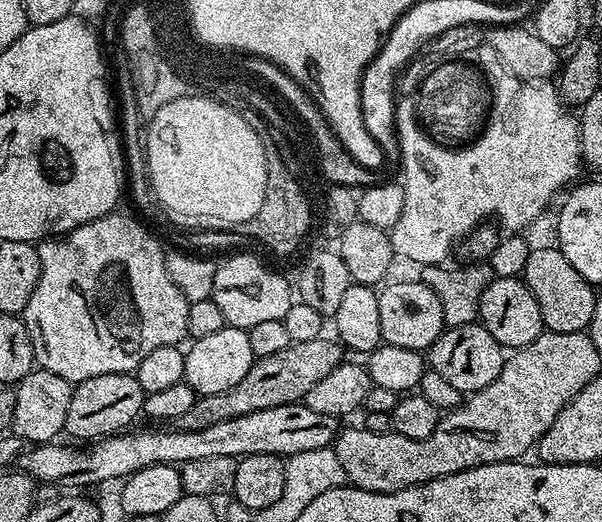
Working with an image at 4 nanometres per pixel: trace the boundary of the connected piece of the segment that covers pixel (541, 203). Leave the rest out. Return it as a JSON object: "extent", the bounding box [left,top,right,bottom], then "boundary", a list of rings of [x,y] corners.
{"extent":[390,75,582,266],"boundary":[[[512,75],[500,84],[494,123],[487,136],[484,136],[484,141],[472,148],[472,152],[460,152],[460,156],[452,156],[452,152],[440,152],[440,148],[432,148],[432,144],[428,144],[428,140],[416,132],[411,104],[403,103],[396,110],[396,133],[400,141],[398,164],[404,167],[404,205],[402,218],[398,218],[398,222],[390,229],[393,253],[399,259],[401,256],[404,260],[413,260],[416,266],[444,264],[452,247],[456,243],[459,245],[485,222],[493,220],[501,229],[508,228],[504,230],[512,234],[524,230],[520,228],[530,227],[547,210],[556,192],[563,193],[582,169],[580,121],[567,111],[572,113],[561,99],[555,83],[529,82]]]}

